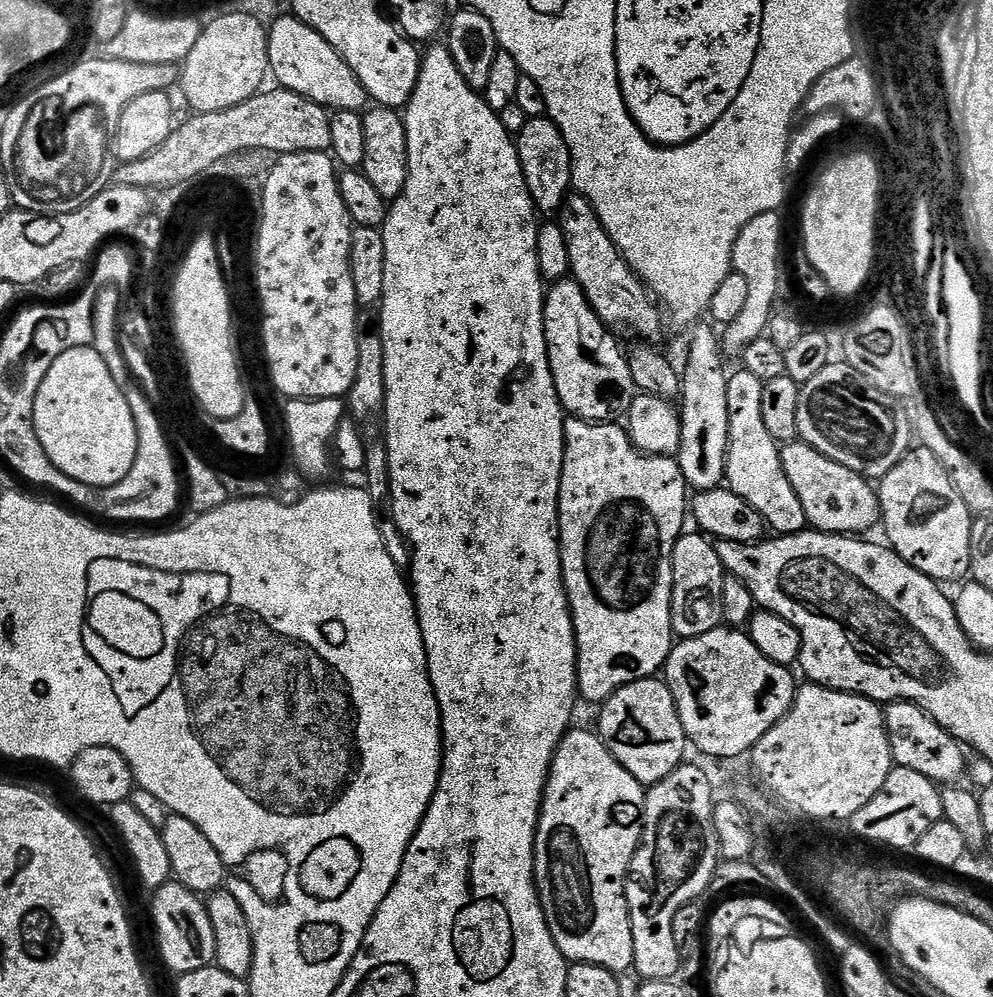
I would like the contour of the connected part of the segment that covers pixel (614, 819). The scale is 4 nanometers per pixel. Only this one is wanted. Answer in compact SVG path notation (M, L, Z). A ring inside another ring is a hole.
M569 730L564 733L563 740L556 748L556 757L552 760L552 769L548 771L548 783L544 785L544 802L540 806L540 820L536 823L536 890L540 894L540 905L544 907L544 917L548 923L550 934L558 946L558 950L564 955L565 960L577 964L593 964L602 966L606 970L617 974L623 974L632 968L634 958L634 934L630 926L630 914L628 913L628 899L624 893L624 881L628 879L628 868L640 845L640 829L644 819L644 793L645 785L634 778L628 770L614 758L606 746L601 742L599 735L592 732L576 732Z

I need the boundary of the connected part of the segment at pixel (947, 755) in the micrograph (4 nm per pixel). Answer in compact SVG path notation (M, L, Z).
M893 700L883 709L884 729L888 731L888 741L893 761L901 768L918 770L926 778L930 778L937 786L952 786L960 775L965 775L965 745L955 740L948 731L934 718L930 718L917 704L908 700Z

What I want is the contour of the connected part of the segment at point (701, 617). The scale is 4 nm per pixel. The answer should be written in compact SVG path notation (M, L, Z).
M688 530L676 539L672 551L672 631L677 637L689 640L724 624L722 582L725 575L716 545L709 537Z

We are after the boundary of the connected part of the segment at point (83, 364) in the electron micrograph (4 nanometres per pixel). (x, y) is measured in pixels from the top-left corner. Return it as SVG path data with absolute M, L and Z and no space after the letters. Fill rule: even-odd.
M92 346L66 350L50 366L46 378L42 378L42 386L38 386L38 398L34 398L32 428L38 434L42 450L46 450L49 465L55 471L57 468L61 477L92 490L112 488L122 482L126 474L130 474L130 468L134 466L134 458L138 454L138 430L130 402L126 402L106 362L102 362Z

